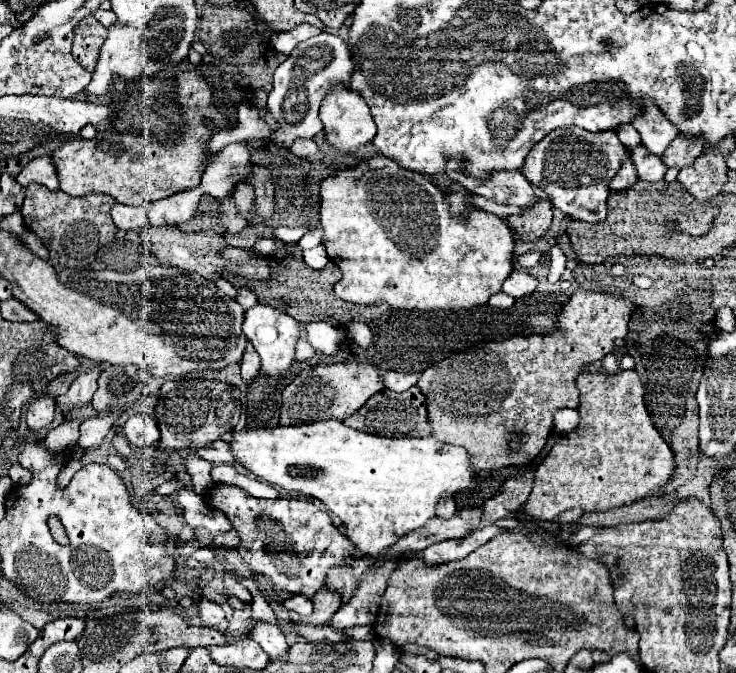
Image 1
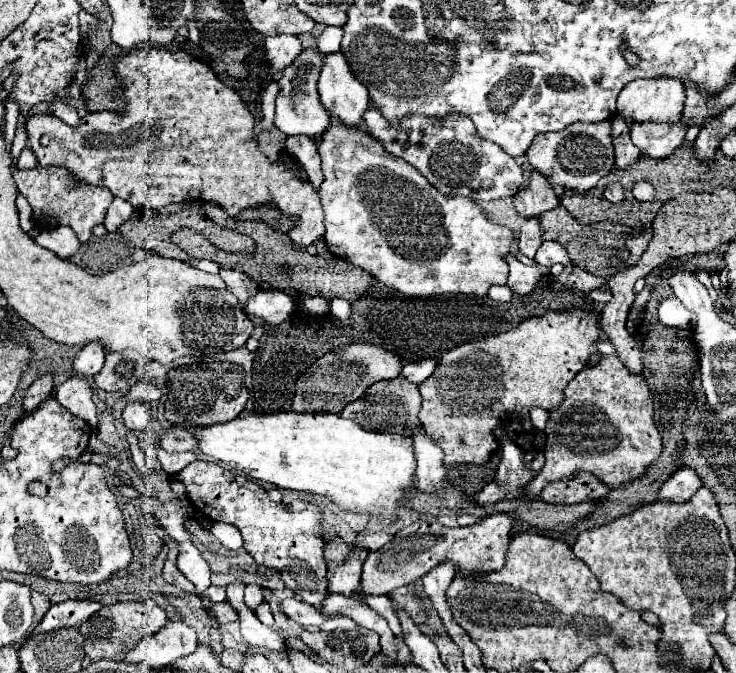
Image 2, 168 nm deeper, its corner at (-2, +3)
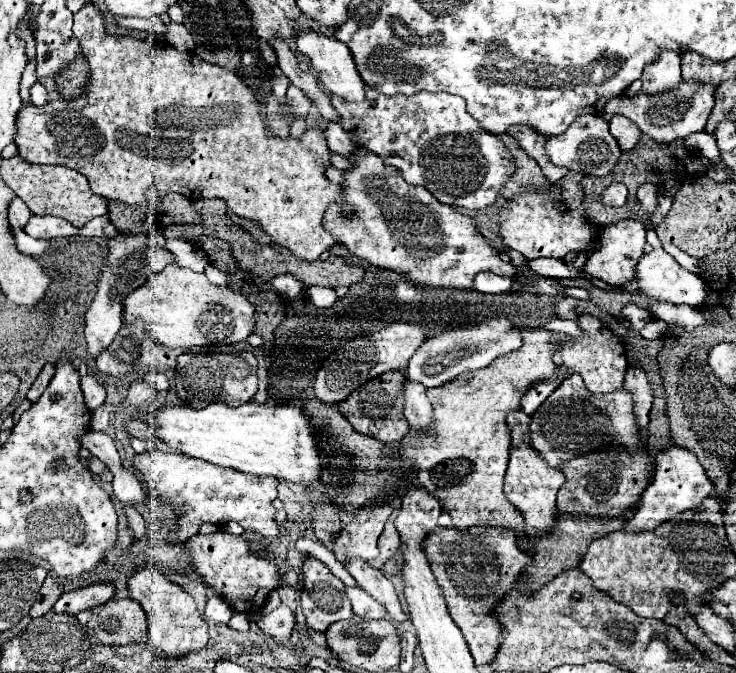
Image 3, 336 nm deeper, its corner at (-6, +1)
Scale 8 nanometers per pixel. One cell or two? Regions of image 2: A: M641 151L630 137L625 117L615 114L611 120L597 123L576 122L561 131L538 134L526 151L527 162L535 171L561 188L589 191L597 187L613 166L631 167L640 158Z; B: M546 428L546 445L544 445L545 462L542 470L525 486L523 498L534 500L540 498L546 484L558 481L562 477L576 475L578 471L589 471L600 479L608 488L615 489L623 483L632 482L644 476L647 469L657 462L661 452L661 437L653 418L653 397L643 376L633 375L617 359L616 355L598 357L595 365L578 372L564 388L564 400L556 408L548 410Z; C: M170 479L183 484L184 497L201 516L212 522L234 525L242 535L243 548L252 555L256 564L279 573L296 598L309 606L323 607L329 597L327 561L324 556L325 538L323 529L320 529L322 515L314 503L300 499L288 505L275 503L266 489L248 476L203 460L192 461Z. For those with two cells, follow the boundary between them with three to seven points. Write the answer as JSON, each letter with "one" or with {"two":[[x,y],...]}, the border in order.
{"A":{"two":[[610,120],[610,135],[615,165]]},"B":"one","C":"one"}

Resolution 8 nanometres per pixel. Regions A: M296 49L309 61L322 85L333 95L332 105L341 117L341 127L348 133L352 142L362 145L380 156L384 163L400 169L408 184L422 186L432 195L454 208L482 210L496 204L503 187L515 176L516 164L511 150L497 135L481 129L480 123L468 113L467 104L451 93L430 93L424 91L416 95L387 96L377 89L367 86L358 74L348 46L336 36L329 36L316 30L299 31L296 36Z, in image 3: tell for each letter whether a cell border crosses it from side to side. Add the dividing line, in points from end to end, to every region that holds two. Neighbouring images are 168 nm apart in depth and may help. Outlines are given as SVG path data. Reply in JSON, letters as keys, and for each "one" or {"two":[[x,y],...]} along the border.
{"A":{"two":[[366,85],[364,87],[365,97],[359,102],[347,102],[338,96],[333,96]]}}

